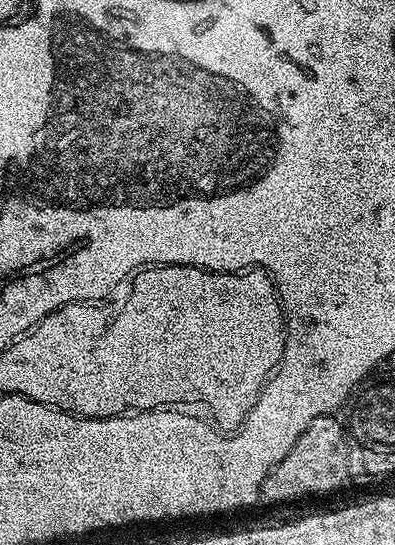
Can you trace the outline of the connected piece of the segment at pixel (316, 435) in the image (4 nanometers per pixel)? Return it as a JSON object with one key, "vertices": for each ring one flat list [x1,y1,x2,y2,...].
{"vertices":[[334,414,317,417,309,429,297,437,297,445,281,457,281,461,265,477,261,492,271,503,291,503,294,499,307,499,310,495,327,495,347,479,347,470,353,467,353,452,347,438,347,428,342,418]]}

